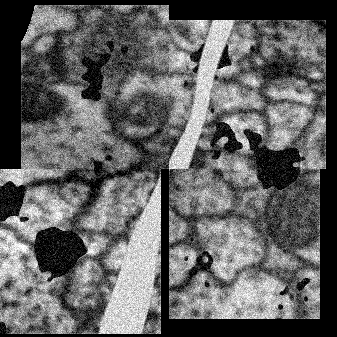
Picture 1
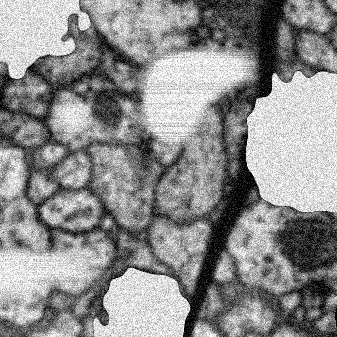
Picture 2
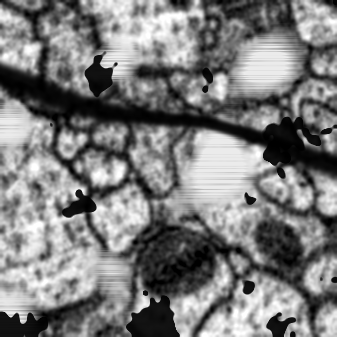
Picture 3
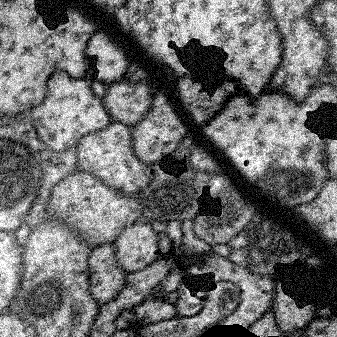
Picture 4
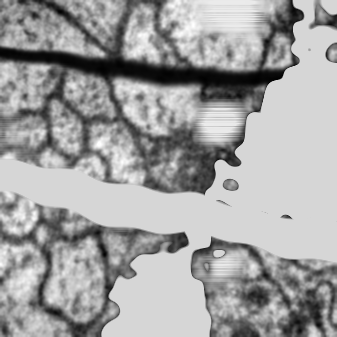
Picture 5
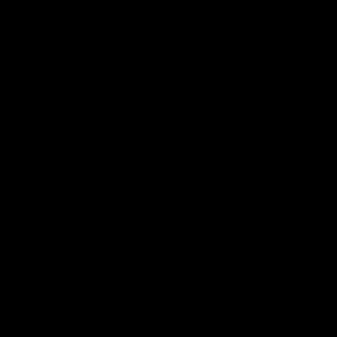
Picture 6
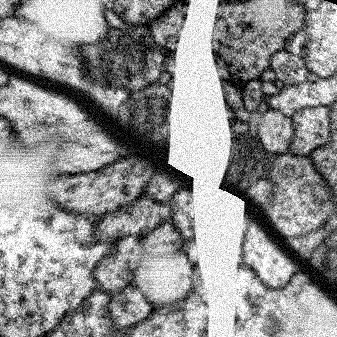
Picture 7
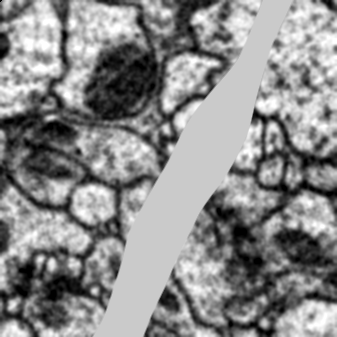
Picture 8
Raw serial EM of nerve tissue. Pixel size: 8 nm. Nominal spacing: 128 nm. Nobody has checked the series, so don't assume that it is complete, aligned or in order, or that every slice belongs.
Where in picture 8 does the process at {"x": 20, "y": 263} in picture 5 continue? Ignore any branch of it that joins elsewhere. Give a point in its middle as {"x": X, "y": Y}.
{"x": 308, "y": 67}

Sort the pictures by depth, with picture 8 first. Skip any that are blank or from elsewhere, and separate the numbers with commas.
8, 2, 3, 1, 4, 7, 5

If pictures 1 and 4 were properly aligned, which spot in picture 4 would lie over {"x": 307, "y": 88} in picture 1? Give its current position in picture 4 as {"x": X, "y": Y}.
{"x": 116, "y": 313}

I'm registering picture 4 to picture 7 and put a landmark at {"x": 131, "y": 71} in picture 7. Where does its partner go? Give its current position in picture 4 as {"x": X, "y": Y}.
{"x": 256, "y": 238}

